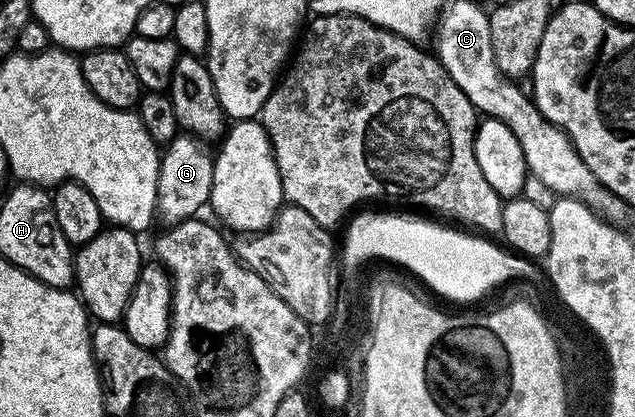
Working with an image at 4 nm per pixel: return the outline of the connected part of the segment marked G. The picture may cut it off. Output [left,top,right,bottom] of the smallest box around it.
[156,133,214,225]

